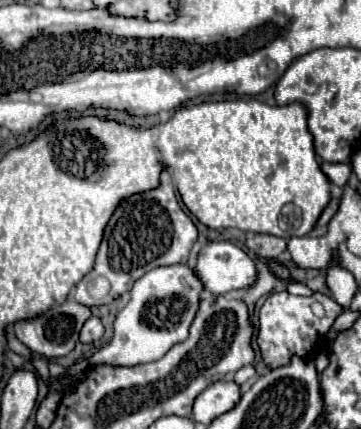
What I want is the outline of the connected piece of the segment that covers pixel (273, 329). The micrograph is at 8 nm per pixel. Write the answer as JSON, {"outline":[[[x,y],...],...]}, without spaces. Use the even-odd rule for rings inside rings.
{"outline":[[[287,290],[283,292],[275,292],[271,294],[265,304],[261,306],[261,316],[259,316],[259,336],[257,336],[257,342],[259,342],[259,348],[261,348],[261,354],[263,354],[263,360],[271,366],[271,368],[277,368],[277,366],[283,366],[289,362],[289,358],[293,354],[301,356],[301,358],[313,358],[313,350],[315,346],[321,342],[321,338],[329,332],[329,328],[333,326],[335,318],[343,312],[343,308],[329,296],[325,294],[319,294],[315,292],[313,296],[309,298],[303,298],[303,296],[293,296],[289,294]],[[313,304],[321,304],[325,314],[323,318],[315,316],[311,306]]]}

